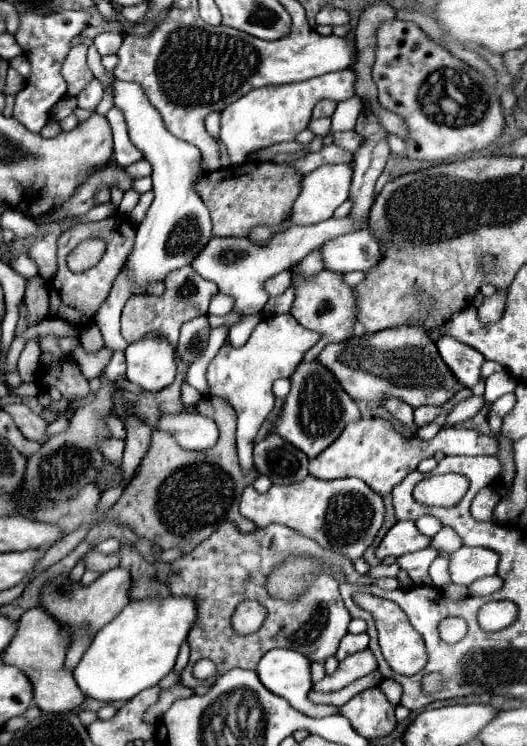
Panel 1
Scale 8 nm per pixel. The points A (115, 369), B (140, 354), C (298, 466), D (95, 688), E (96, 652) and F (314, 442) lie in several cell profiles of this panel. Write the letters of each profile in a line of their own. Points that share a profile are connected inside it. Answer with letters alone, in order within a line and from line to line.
A
B
C
D E
F

